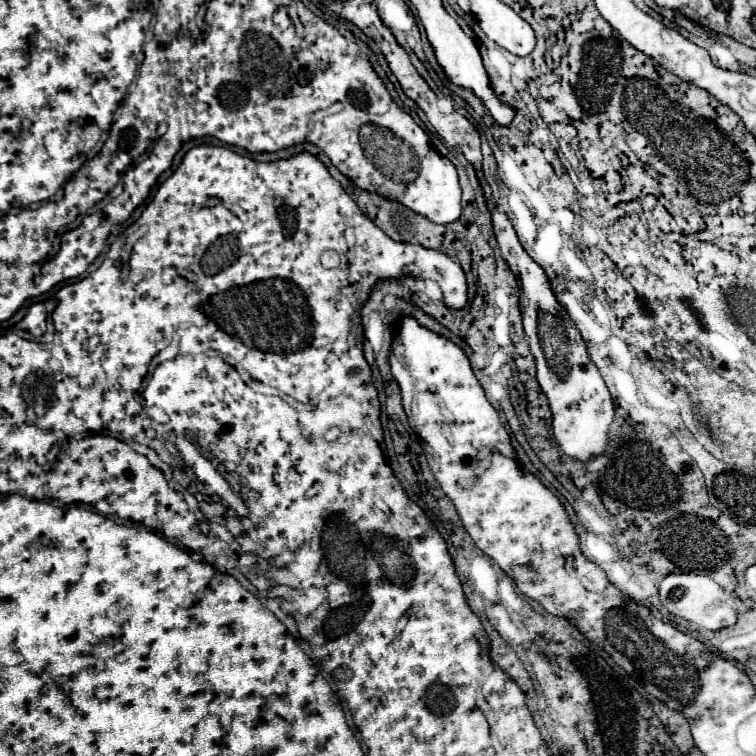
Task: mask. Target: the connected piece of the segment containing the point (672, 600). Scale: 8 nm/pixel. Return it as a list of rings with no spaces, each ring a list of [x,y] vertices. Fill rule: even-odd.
[[[669,574],[661,580],[659,586],[659,598],[661,604],[677,618],[683,618],[691,624],[697,624],[707,630],[721,630],[731,624],[735,624],[737,614],[729,608],[725,602],[723,588],[709,576],[697,576],[697,574]]]

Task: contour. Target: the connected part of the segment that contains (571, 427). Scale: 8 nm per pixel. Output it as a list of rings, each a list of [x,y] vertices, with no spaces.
[[[489,202],[487,206],[493,218],[493,234],[499,242],[501,256],[509,264],[511,272],[519,276],[519,306],[523,314],[523,328],[529,340],[531,354],[535,356],[537,382],[545,392],[553,414],[553,438],[567,456],[579,462],[591,462],[591,458],[597,458],[607,448],[607,434],[615,416],[611,394],[597,366],[591,362],[585,342],[575,328],[575,322],[555,300],[543,268],[535,264],[523,250],[509,218],[499,212],[493,202]]]

